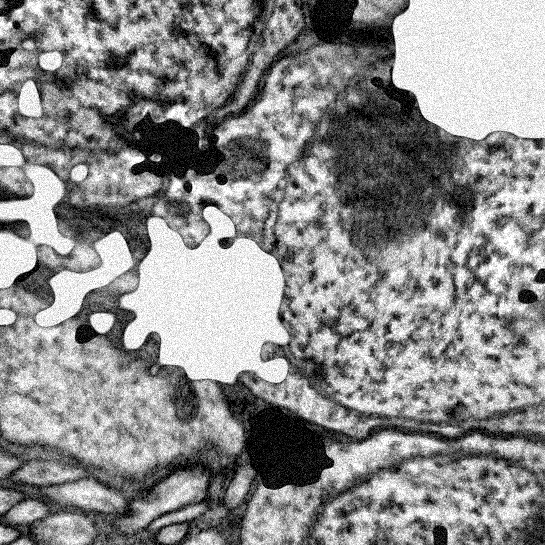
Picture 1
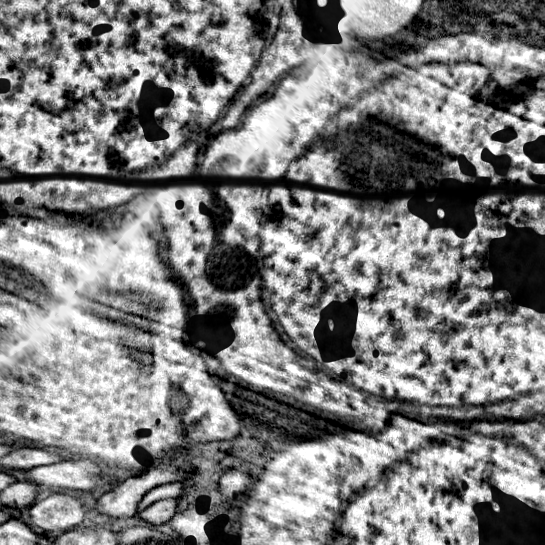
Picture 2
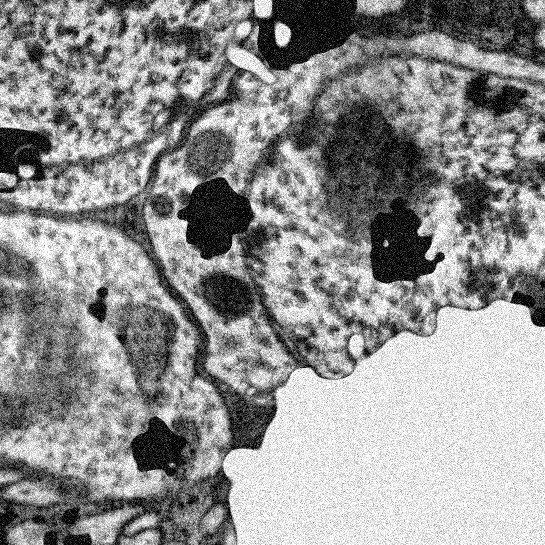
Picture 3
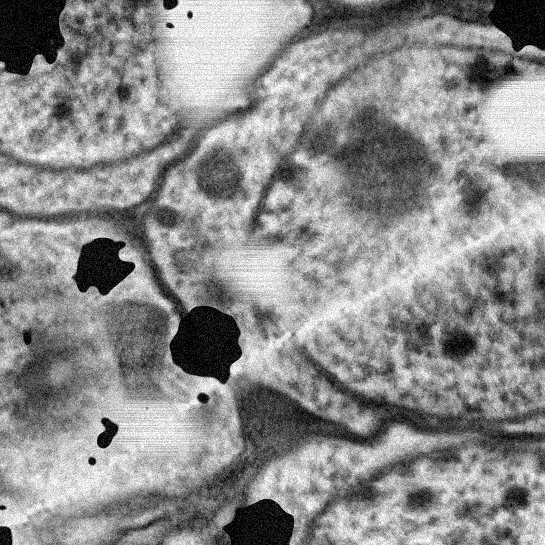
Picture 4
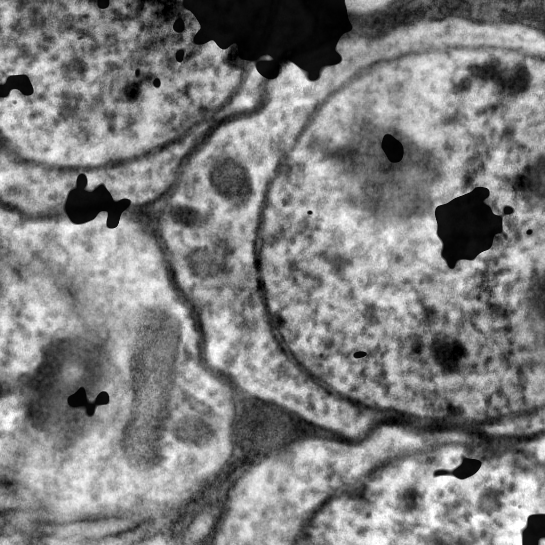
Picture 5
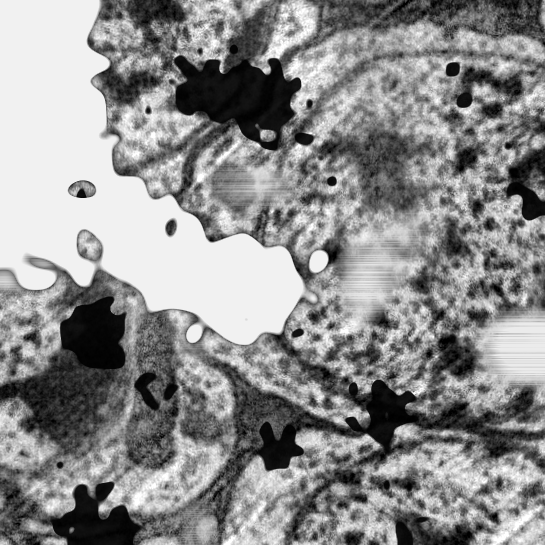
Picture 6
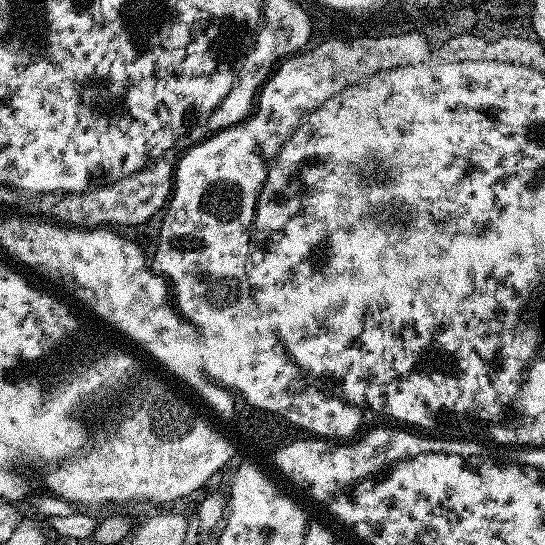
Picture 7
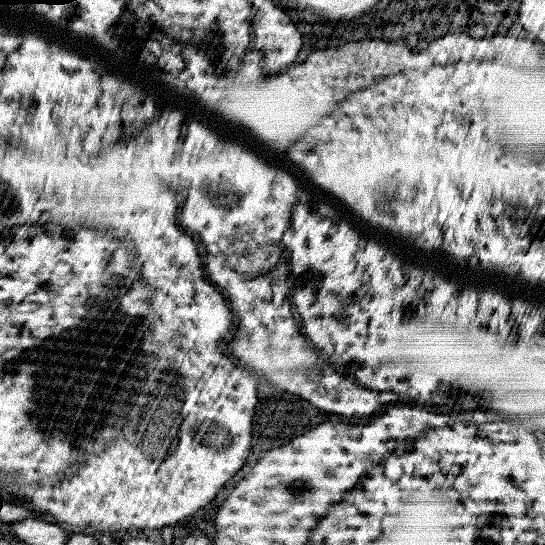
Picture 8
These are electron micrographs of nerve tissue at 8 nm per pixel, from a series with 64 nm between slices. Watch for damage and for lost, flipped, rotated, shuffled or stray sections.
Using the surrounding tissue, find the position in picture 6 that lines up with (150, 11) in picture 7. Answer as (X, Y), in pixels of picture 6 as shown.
(162, 9)

